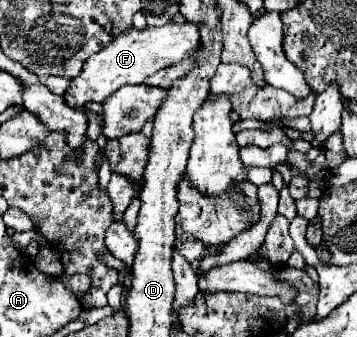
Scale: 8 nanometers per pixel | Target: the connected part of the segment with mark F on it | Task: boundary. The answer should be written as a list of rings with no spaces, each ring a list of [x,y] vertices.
[[[170,22],[160,28],[146,26],[144,30],[132,26],[128,32],[118,34],[106,48],[102,48],[98,54],[90,56],[84,62],[82,72],[76,78],[72,78],[70,88],[64,94],[64,102],[70,108],[78,108],[88,102],[102,102],[122,86],[140,84],[154,72],[172,66],[184,58],[190,58],[198,48],[200,48],[200,36],[196,24]]]

